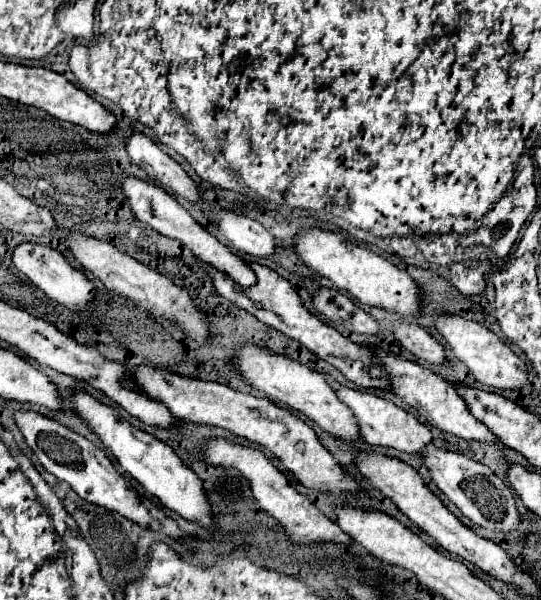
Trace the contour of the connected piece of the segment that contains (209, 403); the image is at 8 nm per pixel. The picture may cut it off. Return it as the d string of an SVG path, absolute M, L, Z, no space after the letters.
M136 366L132 370L134 382L138 390L154 398L154 402L164 404L176 418L200 424L212 424L226 428L238 436L248 438L250 442L262 444L274 456L278 456L288 472L294 474L298 482L308 488L316 488L322 492L358 492L360 486L340 468L340 464L332 458L332 454L320 444L316 432L302 422L298 416L288 412L286 408L276 406L268 398L258 398L252 394L236 392L218 382L206 382L198 378L186 378L174 374L170 370L160 370L152 366Z

